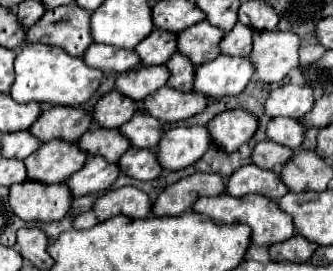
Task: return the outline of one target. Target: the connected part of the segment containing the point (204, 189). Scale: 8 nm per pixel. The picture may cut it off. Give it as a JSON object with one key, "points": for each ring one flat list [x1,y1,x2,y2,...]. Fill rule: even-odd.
{"points":[[195,173,169,185,153,203,155,217,169,217,185,213,199,197,217,197,225,191,225,179,213,173]]}

